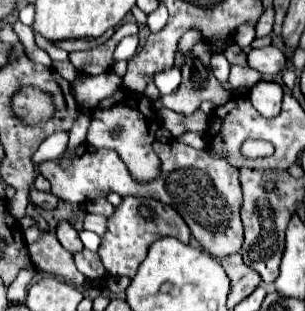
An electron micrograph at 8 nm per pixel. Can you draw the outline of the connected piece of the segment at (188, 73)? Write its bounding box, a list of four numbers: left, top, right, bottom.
[162,41,232,117]

